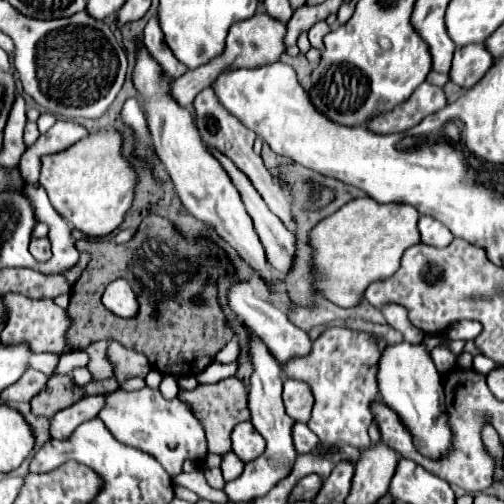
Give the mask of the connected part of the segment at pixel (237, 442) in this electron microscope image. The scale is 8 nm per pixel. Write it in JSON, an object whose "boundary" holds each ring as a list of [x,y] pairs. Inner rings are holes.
{"boundary":[[[249,420],[235,426],[235,430],[233,430],[233,434],[231,434],[231,440],[233,440],[233,452],[235,452],[243,462],[255,460],[255,458],[261,456],[261,452],[265,450],[265,440],[263,440],[263,436],[253,428],[253,424],[251,424]]]}

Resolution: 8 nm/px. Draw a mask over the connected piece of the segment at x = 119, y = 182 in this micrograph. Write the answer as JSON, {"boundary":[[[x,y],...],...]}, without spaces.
{"boundary":[[[93,132],[63,152],[43,156],[41,162],[41,186],[47,190],[51,206],[79,232],[107,236],[123,224],[135,196],[137,172],[123,158],[123,136],[119,132]]]}

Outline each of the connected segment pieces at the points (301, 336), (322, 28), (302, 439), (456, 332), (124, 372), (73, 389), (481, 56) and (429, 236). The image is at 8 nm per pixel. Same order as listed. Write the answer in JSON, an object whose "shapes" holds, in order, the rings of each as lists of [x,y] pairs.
{"shapes":[[[[239,282],[239,284],[233,284],[231,292],[229,292],[229,304],[231,308],[245,320],[245,324],[257,332],[257,336],[267,344],[269,352],[273,354],[273,358],[285,366],[289,360],[293,358],[303,358],[303,356],[309,356],[309,350],[311,350],[311,340],[309,336],[299,330],[297,326],[293,326],[287,318],[287,314],[279,308],[275,308],[273,304],[269,304],[267,300],[261,300],[255,296],[255,292],[251,290],[251,284],[247,282]]],[[[317,22],[311,30],[309,30],[309,42],[313,48],[323,50],[323,36],[329,32],[331,28],[327,26],[327,22]]],[[[297,422],[293,426],[293,442],[295,442],[295,448],[297,448],[299,454],[309,454],[309,452],[313,452],[319,446],[317,434],[313,434],[309,430],[309,426],[301,424],[301,422]]],[[[461,320],[449,326],[446,335],[450,340],[473,340],[482,330],[481,324],[473,320]]],[[[111,342],[107,348],[107,358],[115,368],[117,378],[123,382],[125,378],[145,378],[147,372],[151,370],[149,362],[145,360],[145,356],[141,356],[135,350],[129,350],[117,342]]],[[[51,376],[47,386],[31,400],[31,410],[37,416],[51,418],[59,410],[65,410],[79,402],[85,390],[73,382],[71,376]]],[[[467,44],[455,50],[453,66],[451,66],[451,82],[461,88],[473,88],[493,66],[493,56],[485,48],[485,44]]],[[[431,216],[419,218],[419,232],[421,232],[421,240],[431,246],[447,246],[453,240],[453,234],[449,232],[449,228]]]]}

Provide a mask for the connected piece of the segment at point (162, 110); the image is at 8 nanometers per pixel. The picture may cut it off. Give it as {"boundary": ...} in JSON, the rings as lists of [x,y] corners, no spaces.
{"boundary":[[[145,46],[137,48],[137,62],[133,70],[133,86],[137,94],[143,98],[147,126],[153,142],[155,156],[163,162],[167,174],[171,176],[175,184],[175,192],[179,194],[181,202],[185,204],[187,212],[195,218],[211,224],[221,238],[225,238],[239,256],[251,264],[253,270],[257,270],[263,278],[271,278],[271,270],[265,260],[265,250],[261,246],[261,240],[253,228],[251,216],[247,214],[241,196],[237,188],[233,186],[229,174],[223,170],[219,160],[211,154],[211,150],[203,144],[193,116],[187,108],[179,106],[175,98],[171,96],[171,78],[165,76],[161,66],[149,56]]]}

